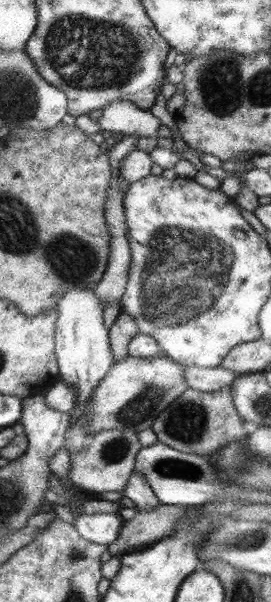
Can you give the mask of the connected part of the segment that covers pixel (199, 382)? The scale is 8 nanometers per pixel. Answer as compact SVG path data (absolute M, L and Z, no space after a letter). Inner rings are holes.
M195 365L183 369L187 385L199 392L213 392L223 387L230 387L237 374L221 367L199 368Z

